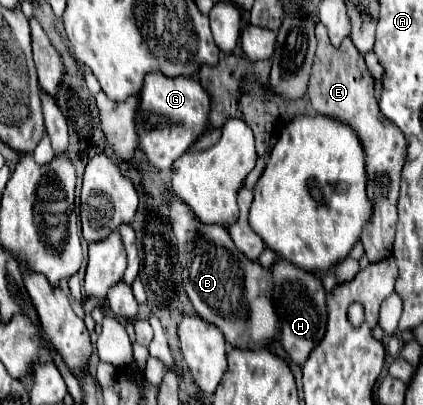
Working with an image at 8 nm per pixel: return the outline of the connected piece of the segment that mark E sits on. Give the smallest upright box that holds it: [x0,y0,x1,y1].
[308,24,406,262]

